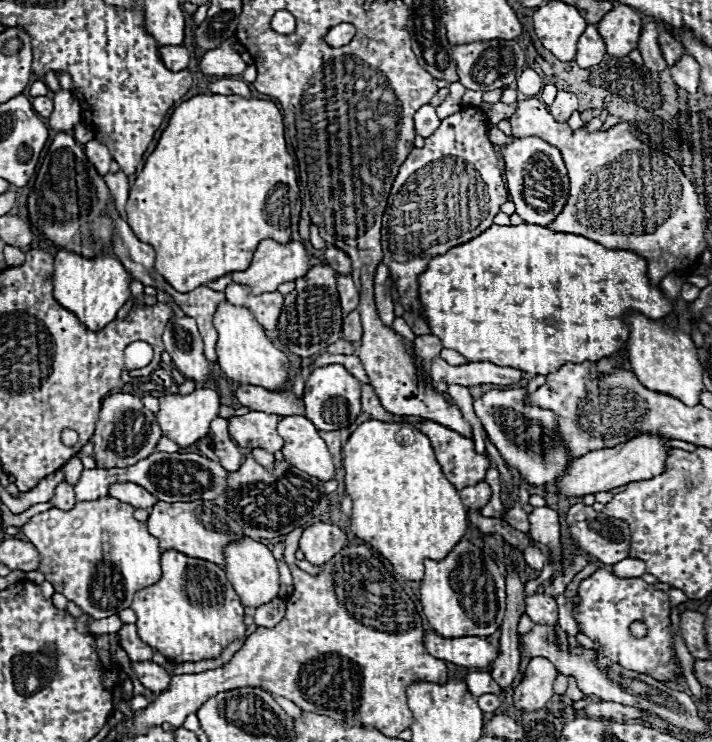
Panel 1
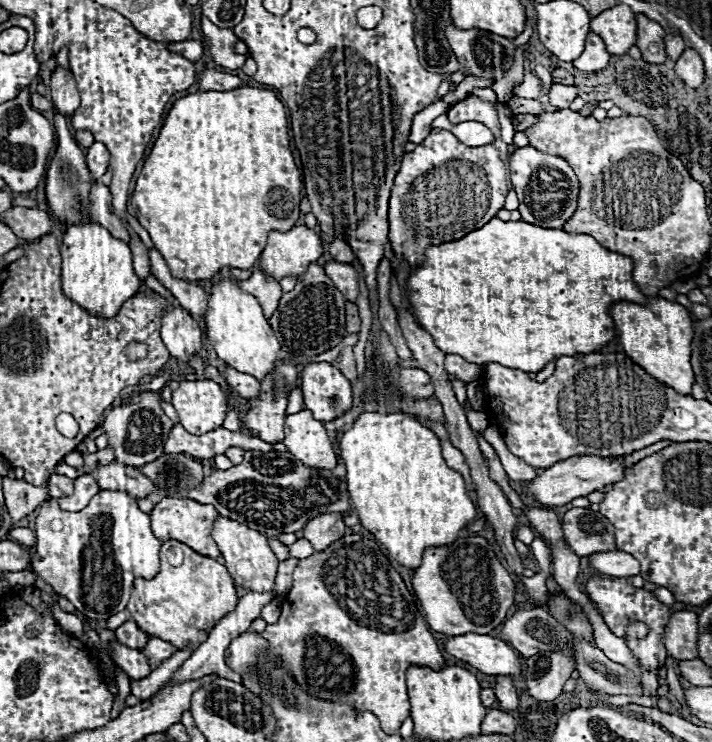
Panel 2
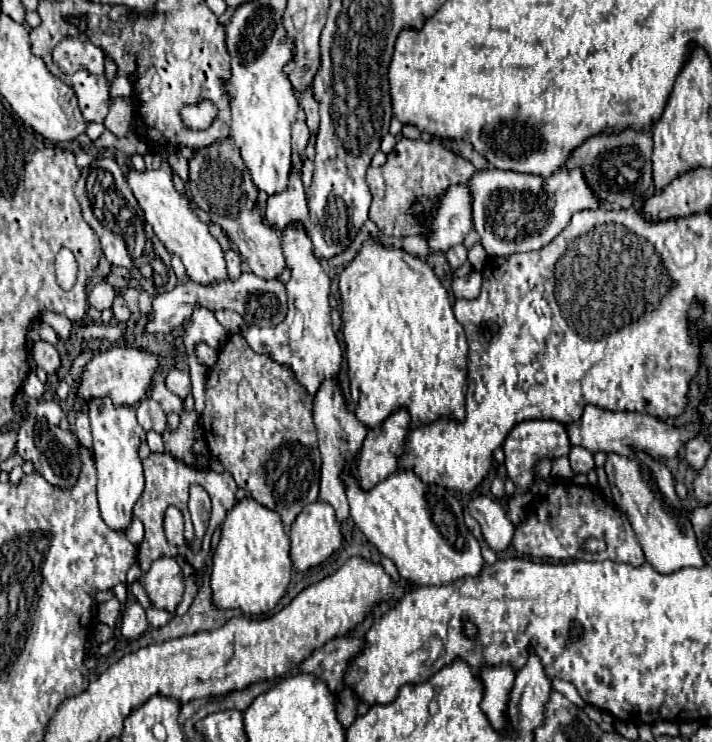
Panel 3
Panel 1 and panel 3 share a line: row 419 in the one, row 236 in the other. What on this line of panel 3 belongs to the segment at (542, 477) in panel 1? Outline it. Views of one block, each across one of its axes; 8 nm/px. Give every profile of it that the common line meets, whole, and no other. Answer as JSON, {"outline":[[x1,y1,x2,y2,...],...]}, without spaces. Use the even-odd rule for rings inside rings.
{"outline":[[486,168,472,176,470,192,472,224,488,256,510,256,514,252,538,250,552,242,568,226,574,212,600,206,586,186,582,172,568,172,566,168,550,178]]}

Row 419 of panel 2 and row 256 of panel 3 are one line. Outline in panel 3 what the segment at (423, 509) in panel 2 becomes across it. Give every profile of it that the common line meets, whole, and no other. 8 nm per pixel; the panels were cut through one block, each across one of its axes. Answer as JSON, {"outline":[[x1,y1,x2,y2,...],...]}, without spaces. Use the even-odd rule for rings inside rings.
{"outline":[[370,238,340,274,340,296,350,398,356,418,368,430,380,426,400,408,410,414,410,430,420,428,420,424,432,424,432,420,440,418,456,422,464,420,468,344,462,324,454,318,448,292,436,278,434,270,418,256,386,248]]}

